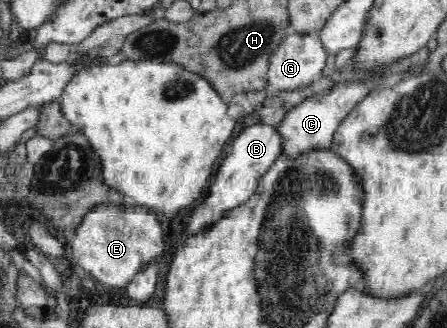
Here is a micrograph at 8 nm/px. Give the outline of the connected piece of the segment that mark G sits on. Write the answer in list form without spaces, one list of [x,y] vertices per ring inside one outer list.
[[[294,31],[288,35],[280,47],[270,55],[270,69],[268,69],[268,81],[278,87],[279,90],[298,91],[305,85],[320,77],[320,73],[326,67],[328,61],[328,50],[320,38],[320,31],[302,33]]]

